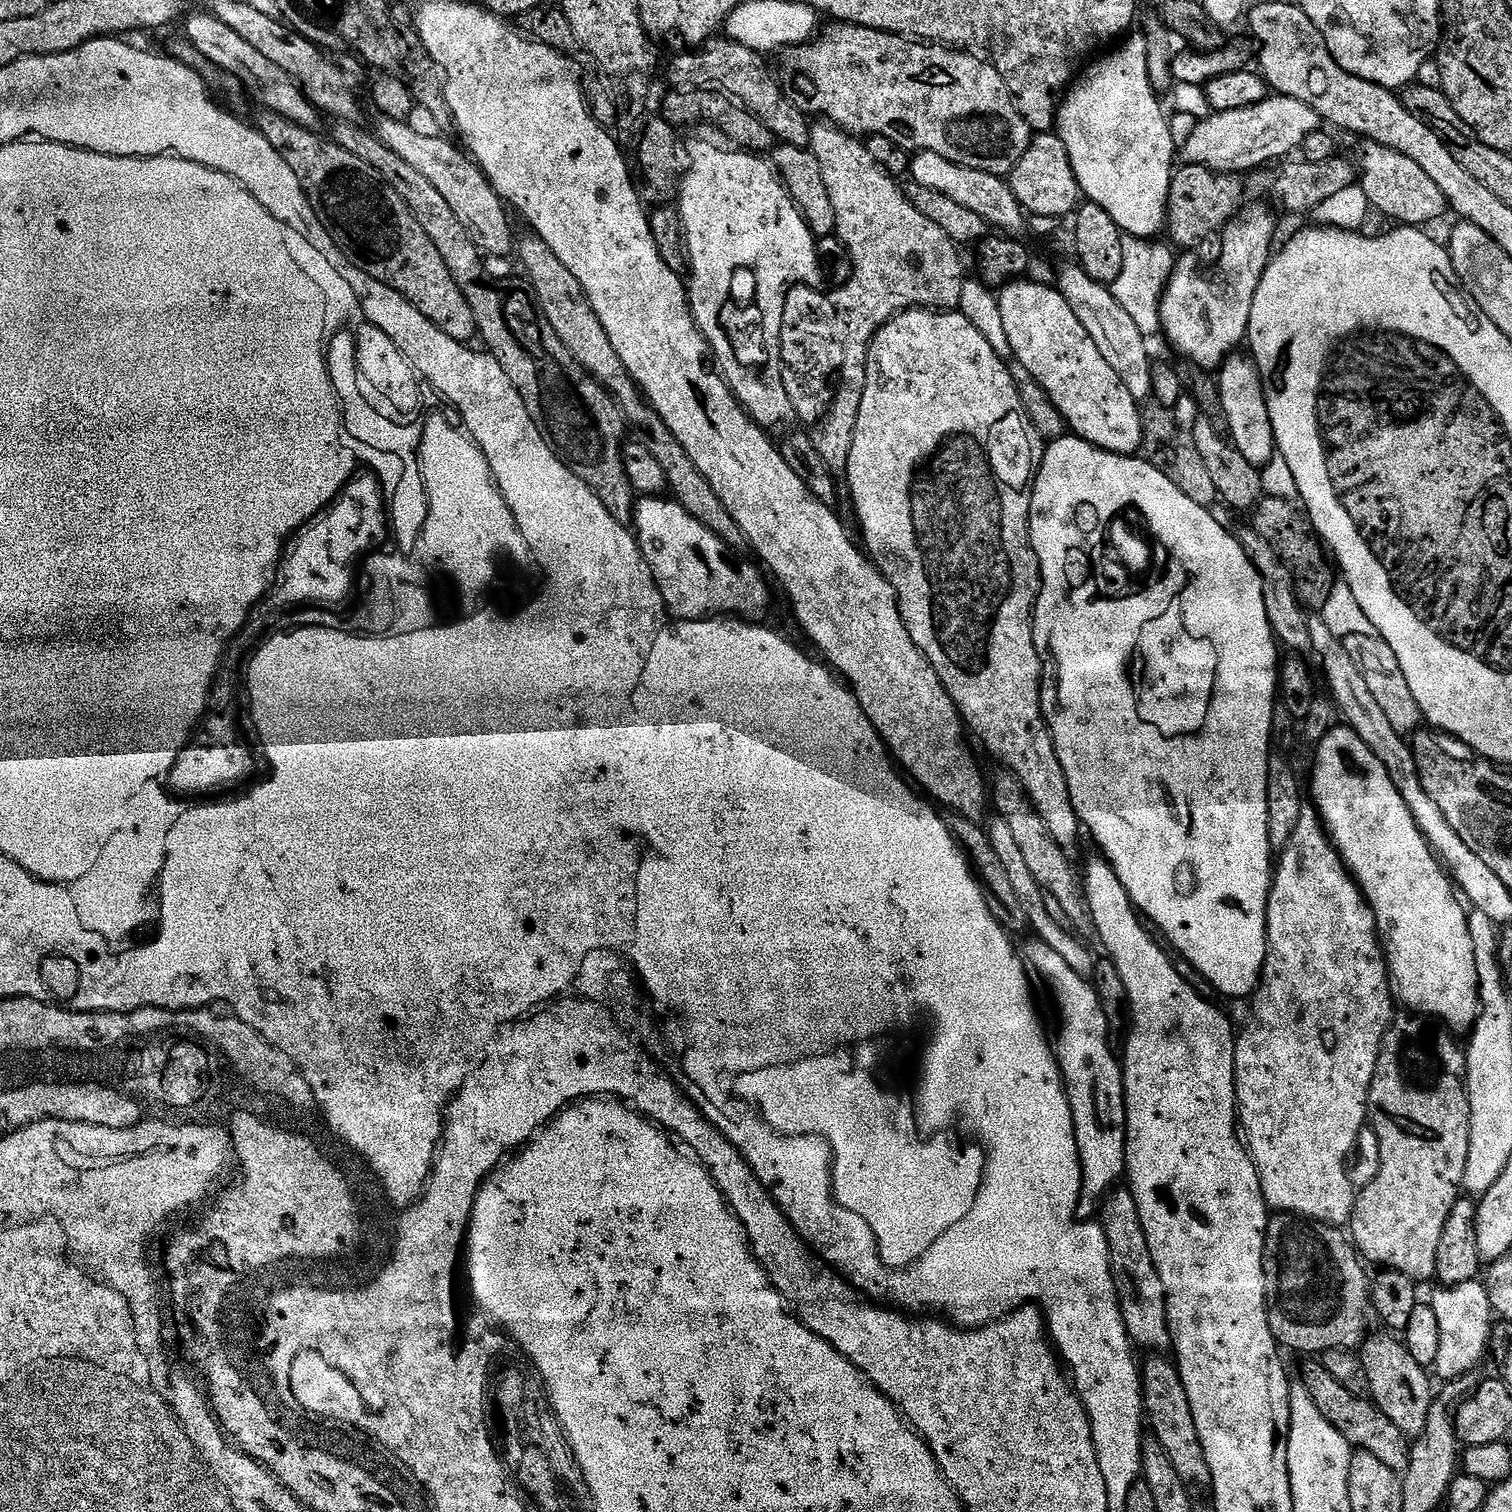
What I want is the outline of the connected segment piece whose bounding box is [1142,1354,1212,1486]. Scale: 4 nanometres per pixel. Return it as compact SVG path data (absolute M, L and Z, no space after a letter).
M1152 1354L1147 1358L1149 1360L1142 1364L1142 1395L1146 1424L1151 1435L1156 1437L1162 1450L1166 1450L1166 1458L1170 1458L1174 1470L1178 1470L1178 1478L1182 1478L1185 1484L1211 1485L1210 1466L1206 1466L1206 1454L1198 1438L1198 1426L1194 1426L1190 1398L1186 1398L1186 1386L1182 1386L1180 1371L1167 1355Z

